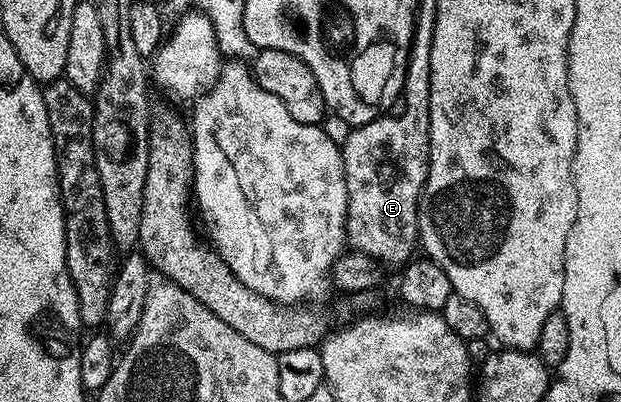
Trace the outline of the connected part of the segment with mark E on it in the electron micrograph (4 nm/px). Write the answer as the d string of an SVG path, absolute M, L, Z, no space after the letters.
M424 69L406 73L405 88L403 91L403 103L405 107L401 110L398 118L389 118L393 116L382 116L376 118L373 122L368 122L362 126L350 129L349 135L346 136L345 142L340 143L341 159L343 160L343 172L347 180L347 220L345 221L345 237L348 245L352 247L356 253L366 254L366 256L374 258L382 267L397 266L404 267L405 263L414 257L415 251L419 246L417 236L417 205L421 202L421 190L425 186L427 180L427 172L429 171L429 80Z

